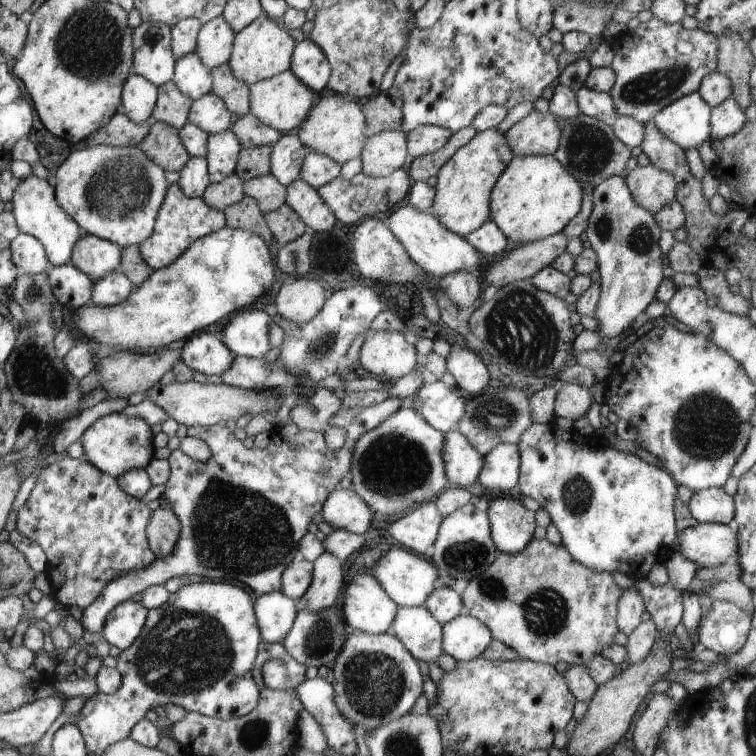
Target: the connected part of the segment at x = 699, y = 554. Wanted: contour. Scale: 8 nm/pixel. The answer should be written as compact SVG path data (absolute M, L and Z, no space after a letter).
M698 523L684 529L680 533L680 546L678 551L686 560L699 567L718 567L730 560L736 560L739 540L737 533L732 532L728 525L720 523Z

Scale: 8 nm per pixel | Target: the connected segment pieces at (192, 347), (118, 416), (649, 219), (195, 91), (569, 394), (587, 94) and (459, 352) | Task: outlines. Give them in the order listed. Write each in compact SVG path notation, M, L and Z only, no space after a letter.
M200 331L185 339L181 359L191 371L220 376L235 360L219 334Z
M111 413L99 417L81 436L86 460L104 474L117 477L132 469L144 469L153 460L152 430L146 420L126 416L124 413Z
M609 176L590 192L594 206L585 233L596 252L601 284L601 297L592 317L598 321L598 334L603 339L610 339L632 327L632 322L656 296L664 270L662 252L658 246L662 228L651 211L635 202L626 176Z
M194 51L185 54L175 62L172 81L192 100L210 92L213 85L211 69L202 64L200 57Z
M577 384L562 385L562 388L556 395L554 403L554 414L557 418L566 418L566 420L578 420L586 416L590 404L592 404L592 392L588 388Z
M584 85L575 93L580 113L604 122L608 122L612 116L617 116L617 110L610 93L593 91Z
M452 347L446 359L446 368L456 379L457 385L472 394L480 390L490 390L493 381L487 367L476 351Z

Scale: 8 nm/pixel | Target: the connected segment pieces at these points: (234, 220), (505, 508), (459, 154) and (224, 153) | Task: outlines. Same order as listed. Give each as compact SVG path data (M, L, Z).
M247 194L242 201L224 209L223 213L227 219L226 226L253 232L263 236L266 240L273 238L273 234L266 224L266 214L262 211L256 199Z
M496 495L486 508L495 545L506 554L524 550L533 539L532 534L536 528L535 512L524 508L517 495Z
M497 129L478 131L468 144L460 147L438 171L433 205L426 211L439 218L449 231L465 237L491 218L491 192L500 173L516 156L504 134Z
M230 130L211 134L207 140L207 156L205 157L212 183L223 181L230 177L239 160L239 138Z

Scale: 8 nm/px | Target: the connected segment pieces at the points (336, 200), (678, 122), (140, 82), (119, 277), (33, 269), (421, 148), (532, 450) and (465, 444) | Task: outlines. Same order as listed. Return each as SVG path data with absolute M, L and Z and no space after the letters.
M403 168L385 177L369 177L362 171L350 180L336 177L318 189L323 201L342 224L354 224L366 217L386 216L406 201L409 190L410 177Z
M696 91L660 110L652 122L663 135L686 151L710 140L712 112L714 109Z
M132 73L122 92L121 112L133 123L141 125L153 118L153 110L158 104L159 87L148 79Z
M112 271L93 282L92 302L94 305L110 306L129 297L135 286L121 272Z
M18 233L9 244L11 259L23 274L44 273L50 268L50 262L44 245L32 235Z
M436 125L417 126L407 133L408 154L412 158L436 152L447 144L453 131Z
M532 423L518 441L521 458L517 494L537 500L548 512L561 534L561 544L576 562L595 571L626 574L634 580L646 579L654 564L665 563L676 538L674 522L675 479L668 471L646 463L639 455L621 453L604 445L598 436L580 434L575 428L563 430L555 424Z
M456 430L444 433L443 459L448 482L456 486L474 484L486 459Z

